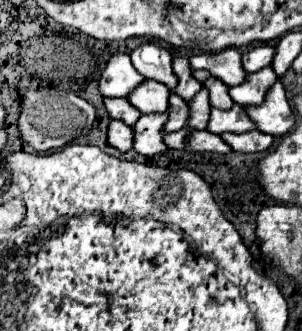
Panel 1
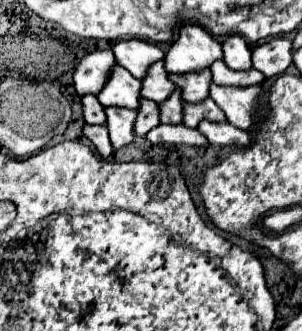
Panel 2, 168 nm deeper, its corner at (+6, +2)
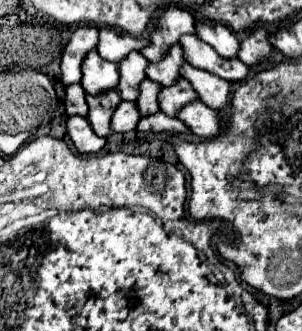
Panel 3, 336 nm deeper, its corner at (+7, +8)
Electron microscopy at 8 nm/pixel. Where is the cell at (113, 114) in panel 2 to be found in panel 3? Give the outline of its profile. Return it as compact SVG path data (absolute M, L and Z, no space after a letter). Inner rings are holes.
M111 90L111 92L103 92L97 96L89 96L87 94L87 104L89 104L89 116L87 120L91 122L91 128L97 132L97 136L111 136L111 116L117 108L117 104L121 102L121 96Z

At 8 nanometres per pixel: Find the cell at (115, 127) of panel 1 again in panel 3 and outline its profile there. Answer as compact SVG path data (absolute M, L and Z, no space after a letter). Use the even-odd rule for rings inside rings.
M69 116L67 120L67 134L75 142L75 148L81 154L95 154L105 146L105 138L97 136L89 124L87 118L83 116Z

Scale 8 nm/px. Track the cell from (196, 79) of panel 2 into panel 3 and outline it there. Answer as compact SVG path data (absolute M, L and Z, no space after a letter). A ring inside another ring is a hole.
M175 44L169 54L165 54L165 60L157 62L157 64L151 64L149 66L149 72L147 72L147 78L149 80L157 80L161 82L163 86L173 86L177 84L177 80L181 78L181 66L185 64L185 58L183 58L183 48L179 44Z

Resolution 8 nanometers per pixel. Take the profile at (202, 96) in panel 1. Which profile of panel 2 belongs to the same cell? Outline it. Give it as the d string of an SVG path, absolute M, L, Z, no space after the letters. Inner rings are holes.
M174 90L174 94L170 94L170 98L166 98L166 102L162 102L158 108L160 108L160 122L162 124L180 124L182 122L180 90Z

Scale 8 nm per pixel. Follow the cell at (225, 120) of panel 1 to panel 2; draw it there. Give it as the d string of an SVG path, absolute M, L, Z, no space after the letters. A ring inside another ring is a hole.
M204 98L202 102L196 102L196 104L184 102L182 106L184 106L184 108L182 108L182 114L184 114L182 124L188 126L188 128L196 128L198 122L202 122L202 120L226 122L222 110L216 106L216 102L214 102L212 98Z

